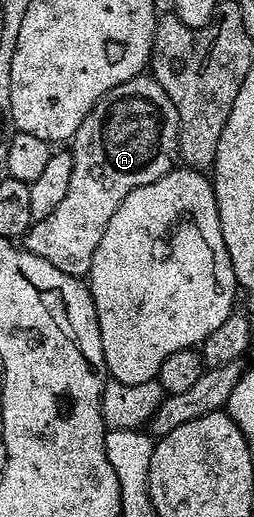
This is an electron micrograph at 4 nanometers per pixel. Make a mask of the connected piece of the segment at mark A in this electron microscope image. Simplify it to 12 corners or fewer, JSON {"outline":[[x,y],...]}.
{"outline":[[152,74],[71,140],[67,197],[23,236],[88,276],[123,197],[174,170],[179,117]]}

